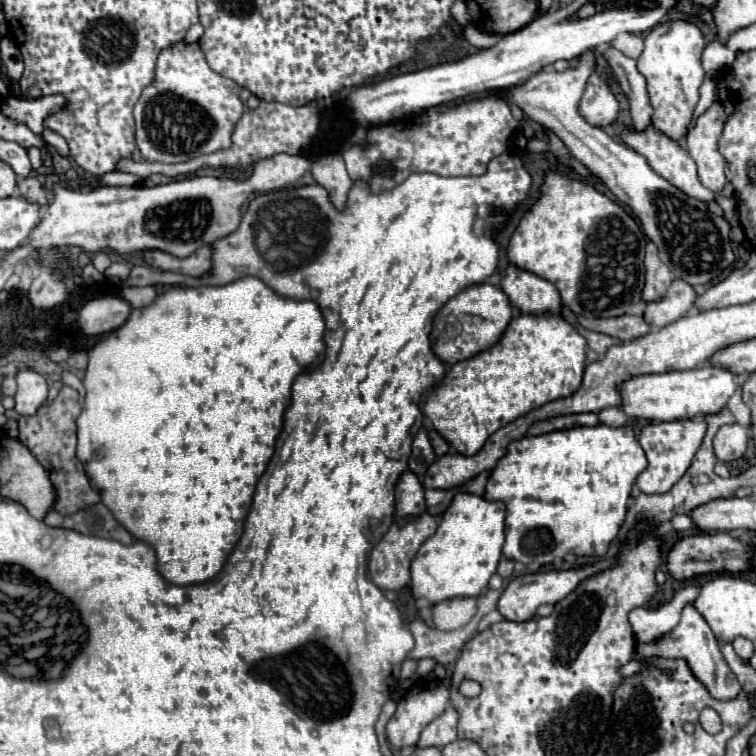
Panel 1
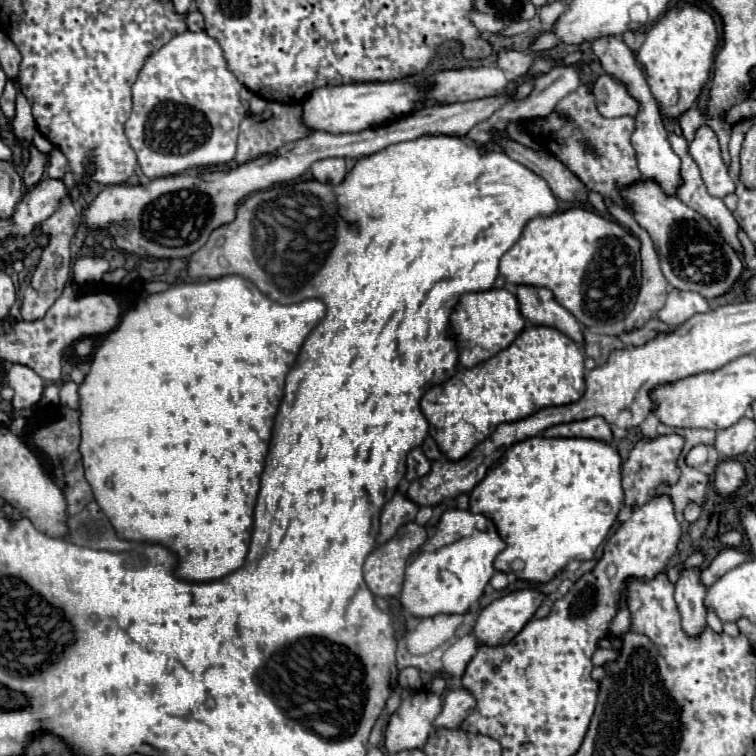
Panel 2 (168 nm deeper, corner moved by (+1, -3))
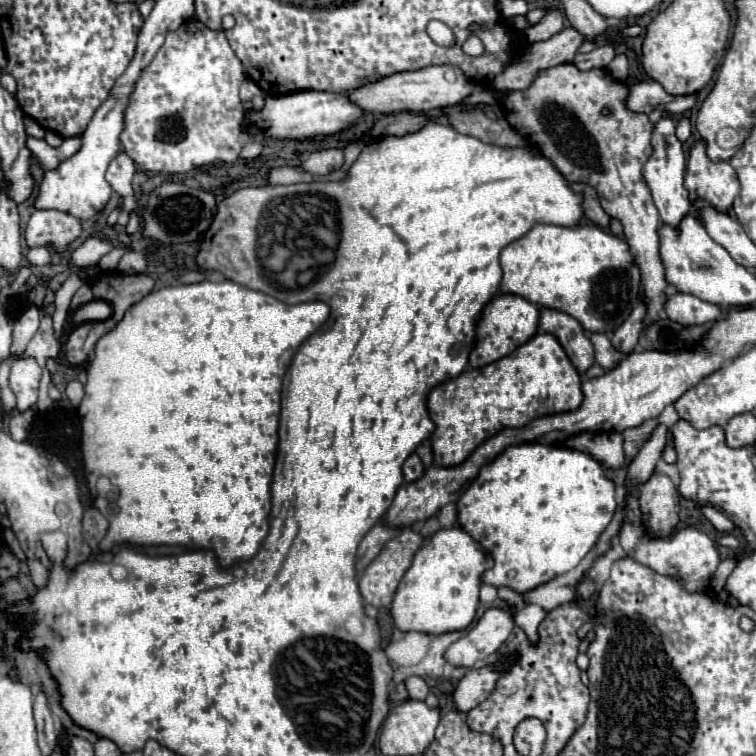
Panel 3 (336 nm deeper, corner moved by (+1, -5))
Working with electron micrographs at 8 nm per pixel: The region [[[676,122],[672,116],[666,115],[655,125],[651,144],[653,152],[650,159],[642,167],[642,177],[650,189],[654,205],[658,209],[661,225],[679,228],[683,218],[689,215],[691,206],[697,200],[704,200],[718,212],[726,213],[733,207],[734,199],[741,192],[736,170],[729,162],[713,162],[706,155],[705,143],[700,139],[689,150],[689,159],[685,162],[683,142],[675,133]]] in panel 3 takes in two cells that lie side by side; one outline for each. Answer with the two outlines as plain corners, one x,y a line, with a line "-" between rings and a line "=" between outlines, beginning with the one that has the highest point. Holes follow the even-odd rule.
666,115
655,125
653,125
653,133
651,144
653,152
650,159
646,161
642,167
642,177
648,188
650,189
654,205
658,209
661,219
661,225
667,224
671,228
679,228
683,218
689,215
692,203
689,194
684,188
685,167
685,151
683,150
683,142
680,142
675,133
676,122
672,116
=
702,139
691,147
684,177
690,202
693,205
704,200
718,212
726,213
741,192
736,170
729,162
713,162
708,158

